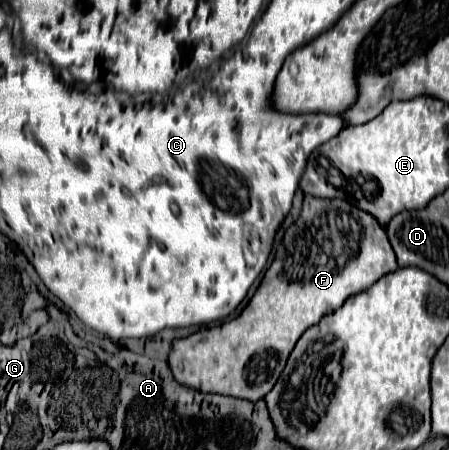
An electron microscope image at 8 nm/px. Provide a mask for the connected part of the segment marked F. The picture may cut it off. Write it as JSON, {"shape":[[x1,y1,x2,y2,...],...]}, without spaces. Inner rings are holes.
{"shape":[[305,195,303,211,283,235,279,249,281,253,275,253,275,259,265,271,257,293,237,319,223,323,219,329,209,329,205,339,193,339,191,335,173,343,169,365,179,383,203,393,233,395,249,401,263,399,271,387,275,387,297,339,305,333,305,329,319,323,323,315,339,309,349,295,367,289,371,283,375,283,375,279,399,267,385,225,381,225,375,215,359,209,347,199,321,199]]}

